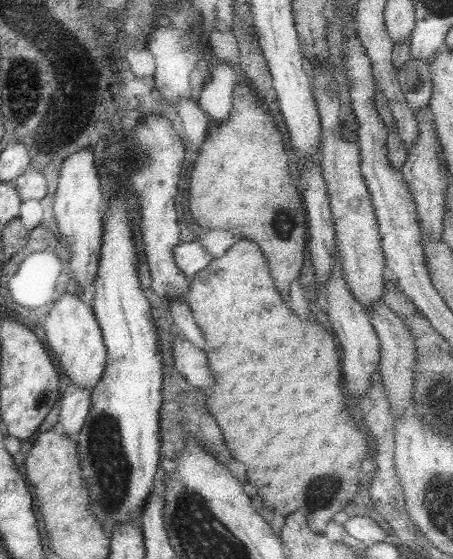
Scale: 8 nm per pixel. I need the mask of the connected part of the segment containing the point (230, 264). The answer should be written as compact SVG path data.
M238 240L233 243L220 257L212 258L204 269L197 271L188 280L187 292L185 293L186 305L191 311L199 332L204 338L203 352L206 356L208 371L211 373L212 383L204 390L205 408L207 413L212 415L222 431L224 445L228 447L230 455L234 461L242 463L246 467L246 481L256 487L258 497L262 499L264 507L270 511L276 511L278 515L288 515L294 511L300 511L308 515L311 511L340 511L344 503L352 497L358 485L357 471L360 463L366 457L368 442L359 429L359 422L350 421L350 412L344 403L344 393L342 393L343 380L340 379L340 358L336 350L336 341L330 331L317 324L316 318L300 321L290 313L282 297L276 293L272 278L268 274L268 267L260 251L260 248L250 241Z

